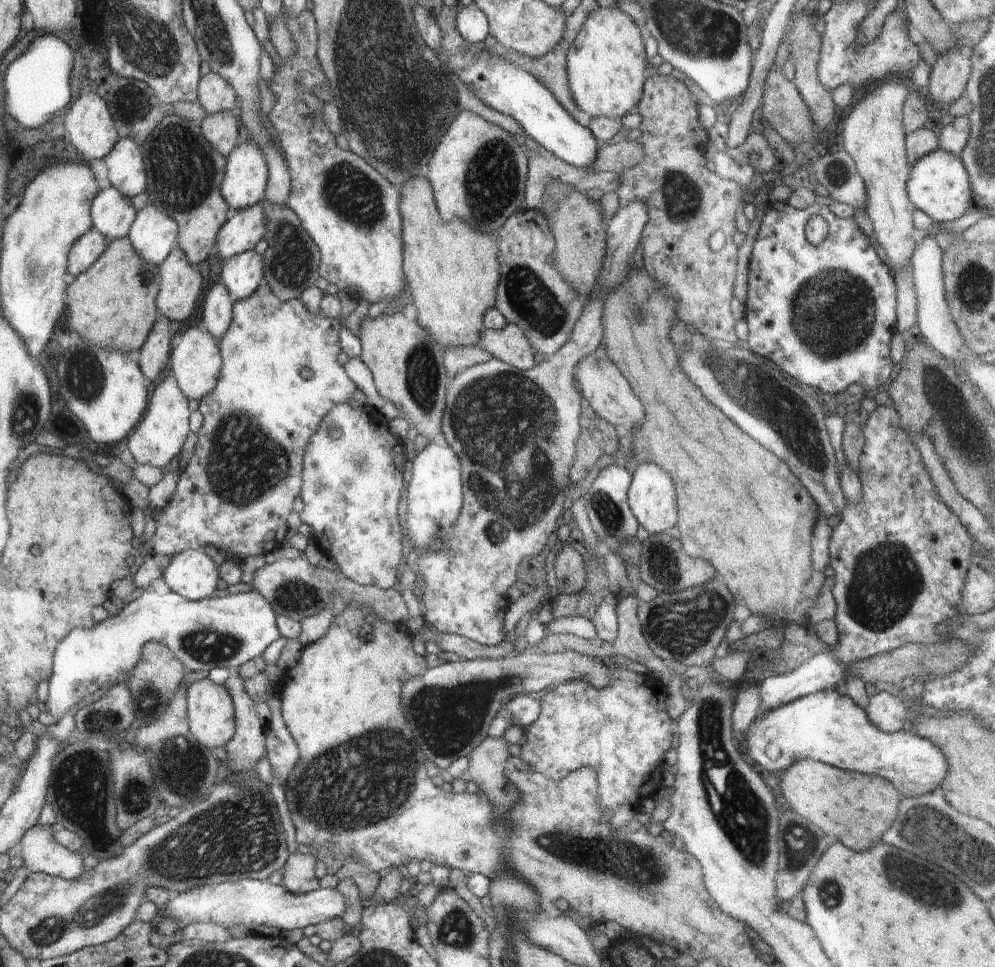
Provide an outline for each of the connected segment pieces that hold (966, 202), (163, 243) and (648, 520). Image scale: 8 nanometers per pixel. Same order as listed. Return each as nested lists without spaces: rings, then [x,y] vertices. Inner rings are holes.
[[[941,147],[921,157],[911,168],[907,183],[907,196],[917,210],[927,214],[936,223],[952,222],[967,213],[972,204],[972,191],[968,174],[958,155]]]
[[[146,205],[138,212],[128,238],[146,264],[158,267],[177,247],[178,230],[172,218]]]
[[[640,464],[632,476],[628,493],[626,494],[630,512],[638,524],[642,525],[646,532],[650,534],[665,533],[676,524],[676,490],[666,472],[658,468],[656,464]]]

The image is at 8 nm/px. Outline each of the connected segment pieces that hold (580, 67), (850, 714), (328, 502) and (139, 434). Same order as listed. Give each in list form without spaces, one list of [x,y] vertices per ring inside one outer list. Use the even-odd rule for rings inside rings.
[[[619,6],[596,7],[566,52],[566,76],[574,104],[593,118],[620,120],[635,111],[645,84],[645,36]]]
[[[826,690],[802,696],[793,702],[780,706],[780,708],[766,712],[764,716],[758,716],[743,735],[740,744],[751,763],[760,764],[762,768],[766,768],[770,772],[782,772],[784,768],[788,768],[796,760],[812,758],[812,760],[820,760],[820,762],[826,762],[826,764],[836,766],[836,768],[858,770],[864,774],[874,774],[874,776],[886,778],[904,796],[920,796],[920,794],[932,792],[934,788],[940,786],[940,782],[948,774],[948,764],[946,763],[946,756],[942,756],[942,752],[938,748],[934,748],[934,744],[930,740],[924,740],[912,732],[914,730],[909,728],[903,728],[892,733],[879,730],[870,723],[864,709],[855,704],[848,695],[834,690]]]
[[[348,403],[336,404],[326,416],[324,416],[319,428],[310,438],[306,446],[303,455],[303,480],[301,485],[301,498],[304,503],[304,508],[302,508],[302,512],[299,513],[300,519],[302,519],[302,523],[307,524],[312,529],[312,534],[314,534],[312,541],[326,556],[333,558],[336,563],[338,563],[342,574],[344,574],[346,578],[350,578],[350,580],[357,584],[375,585],[380,586],[380,588],[398,587],[399,585],[400,572],[398,566],[400,566],[400,562],[402,562],[402,558],[405,555],[404,552],[402,552],[402,550],[404,550],[404,544],[402,544],[402,540],[404,540],[402,505],[399,505],[400,496],[402,496],[402,491],[406,486],[406,482],[403,481],[404,467],[407,462],[406,452],[404,452],[404,450],[405,446],[402,440],[390,432],[389,420],[384,418],[380,412],[368,406],[356,410]],[[334,427],[342,431],[342,436],[340,436],[338,440],[335,440],[330,435],[330,428]]]
[[[168,376],[162,380],[154,392],[144,419],[133,429],[133,435],[129,437],[127,455],[136,464],[151,465],[162,469],[178,454],[181,454],[187,437],[191,430],[189,428],[189,400],[178,387],[174,376]]]

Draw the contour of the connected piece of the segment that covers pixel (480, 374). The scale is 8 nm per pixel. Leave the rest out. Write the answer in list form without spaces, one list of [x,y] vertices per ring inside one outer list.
[[[632,200],[628,204],[621,204],[618,206],[618,210],[612,216],[610,220],[606,221],[606,246],[608,246],[608,256],[604,260],[604,268],[600,272],[600,278],[598,278],[598,288],[594,290],[594,296],[590,296],[582,308],[582,314],[576,318],[574,322],[574,328],[572,328],[572,334],[570,334],[570,340],[564,342],[554,354],[546,355],[546,358],[542,362],[538,362],[533,368],[522,371],[512,368],[512,366],[501,362],[500,360],[492,358],[484,364],[478,364],[471,368],[466,368],[463,371],[457,372],[456,376],[448,381],[447,394],[445,397],[446,409],[442,418],[441,432],[442,441],[447,443],[456,456],[458,456],[458,462],[460,462],[461,478],[462,478],[462,492],[463,492],[463,504],[460,516],[458,520],[454,522],[454,528],[450,530],[450,536],[448,536],[448,544],[446,544],[446,550],[438,552],[438,554],[432,554],[432,552],[426,552],[426,556],[422,554],[418,558],[418,574],[420,577],[420,590],[422,592],[422,601],[426,607],[426,615],[423,623],[428,626],[434,626],[440,633],[456,634],[464,636],[469,640],[478,642],[478,644],[488,646],[498,646],[502,644],[502,640],[505,639],[502,634],[502,624],[504,624],[504,618],[506,618],[506,612],[511,604],[509,595],[507,594],[508,588],[516,583],[516,573],[518,571],[519,564],[522,559],[530,555],[540,555],[546,542],[550,542],[550,534],[557,530],[556,526],[558,520],[562,518],[563,512],[562,502],[566,500],[566,488],[570,484],[570,470],[572,464],[574,464],[575,442],[580,433],[580,414],[581,414],[581,398],[582,395],[578,390],[578,386],[575,383],[574,366],[578,364],[578,360],[581,360],[585,355],[591,354],[600,344],[602,344],[602,310],[604,310],[604,304],[602,304],[602,298],[606,298],[606,292],[612,292],[618,284],[622,284],[630,270],[634,268],[634,254],[636,254],[636,248],[641,240],[641,235],[646,228],[647,221],[649,220],[647,214],[647,207],[642,200]]]

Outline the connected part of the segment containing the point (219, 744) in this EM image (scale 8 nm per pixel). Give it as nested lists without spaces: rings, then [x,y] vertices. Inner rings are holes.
[[[202,678],[188,687],[186,703],[188,728],[194,734],[194,738],[206,747],[224,749],[235,734],[234,706],[226,688],[215,684],[209,678]]]

